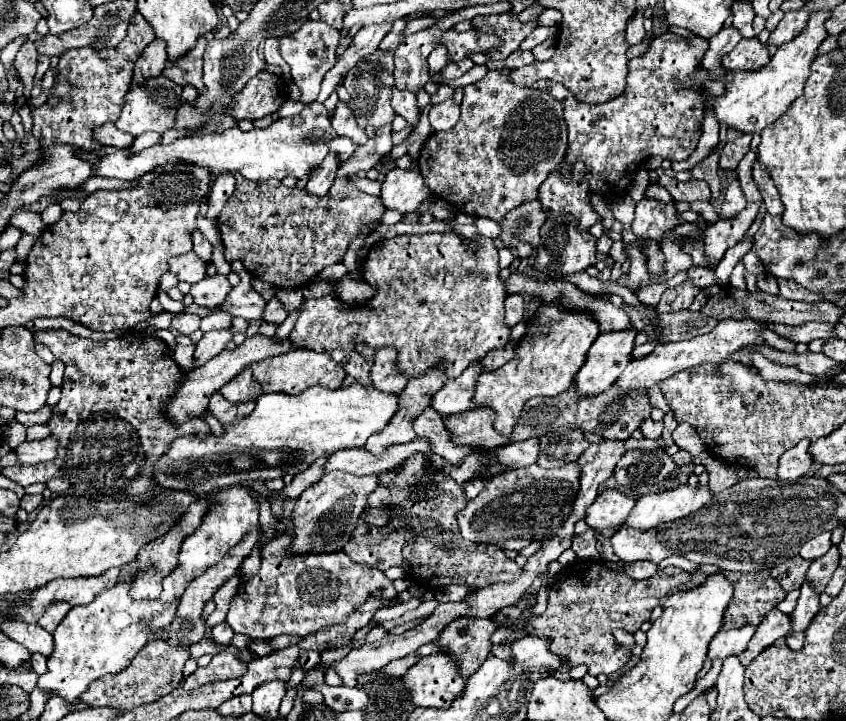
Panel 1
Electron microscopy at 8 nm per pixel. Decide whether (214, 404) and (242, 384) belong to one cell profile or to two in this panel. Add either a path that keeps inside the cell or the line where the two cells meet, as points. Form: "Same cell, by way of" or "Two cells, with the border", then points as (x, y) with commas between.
Two cells, with the border (220, 391), (221, 395), (225, 397), (227, 401), (231, 401), (231, 403), (244, 403), (247, 401), (256, 400)

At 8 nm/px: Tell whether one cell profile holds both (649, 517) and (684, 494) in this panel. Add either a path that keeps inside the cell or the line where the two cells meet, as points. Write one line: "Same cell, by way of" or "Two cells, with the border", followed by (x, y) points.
Same cell, by way of (666, 506)

